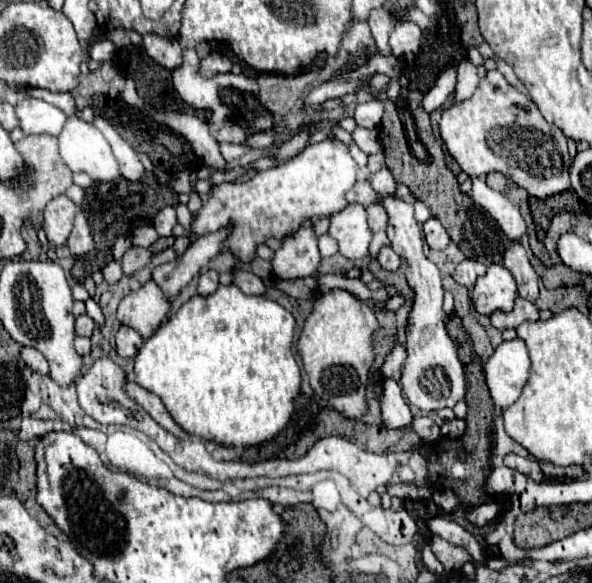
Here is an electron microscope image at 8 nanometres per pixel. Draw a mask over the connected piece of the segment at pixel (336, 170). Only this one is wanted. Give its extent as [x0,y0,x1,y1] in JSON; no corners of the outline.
[191,138,357,262]

